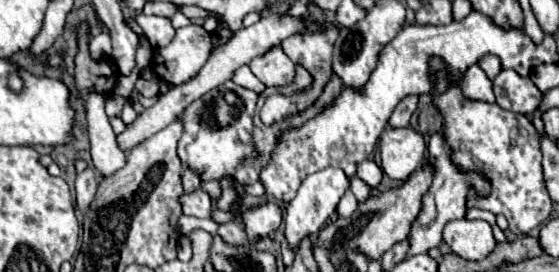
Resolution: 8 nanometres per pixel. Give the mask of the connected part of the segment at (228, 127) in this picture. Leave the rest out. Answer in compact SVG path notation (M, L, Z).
M232 80L194 100L178 118L184 126L178 140L180 162L188 166L194 174L198 174L200 180L210 182L236 174L236 166L242 160L256 158L258 150L252 144L252 118L256 100L256 92L242 88Z

